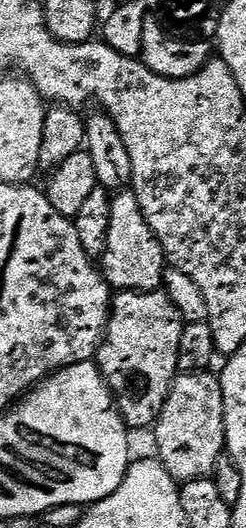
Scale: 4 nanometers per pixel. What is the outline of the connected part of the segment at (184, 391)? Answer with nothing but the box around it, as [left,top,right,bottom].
[153,370,227,481]

